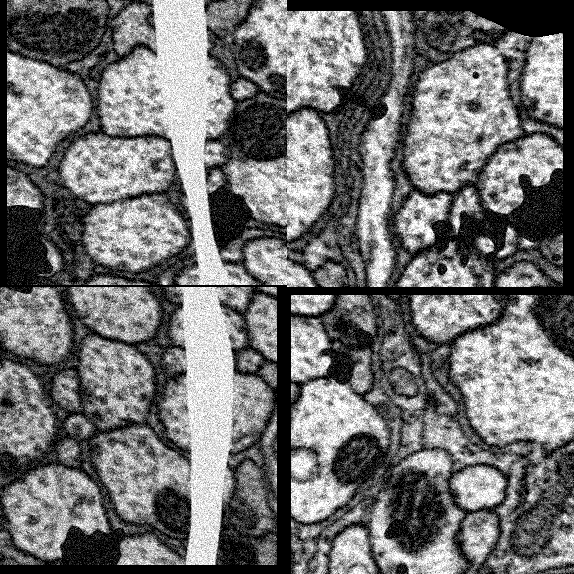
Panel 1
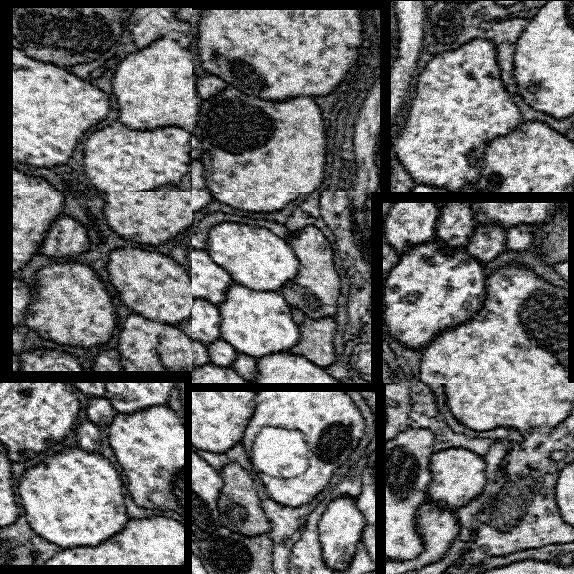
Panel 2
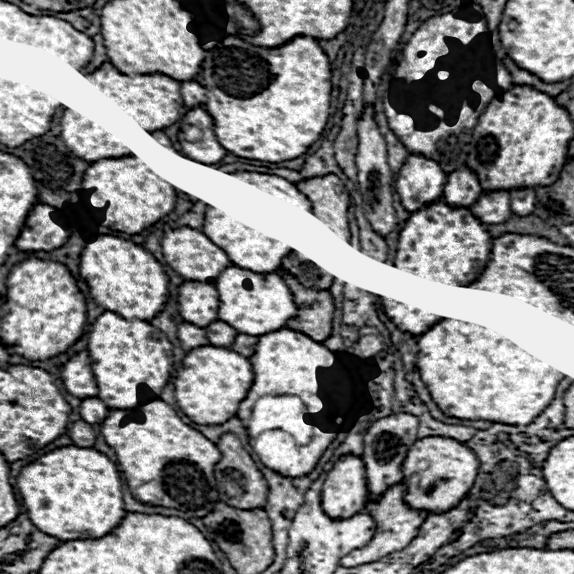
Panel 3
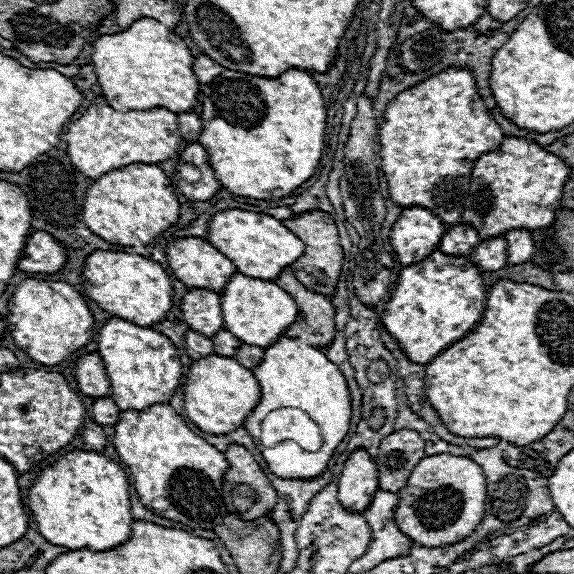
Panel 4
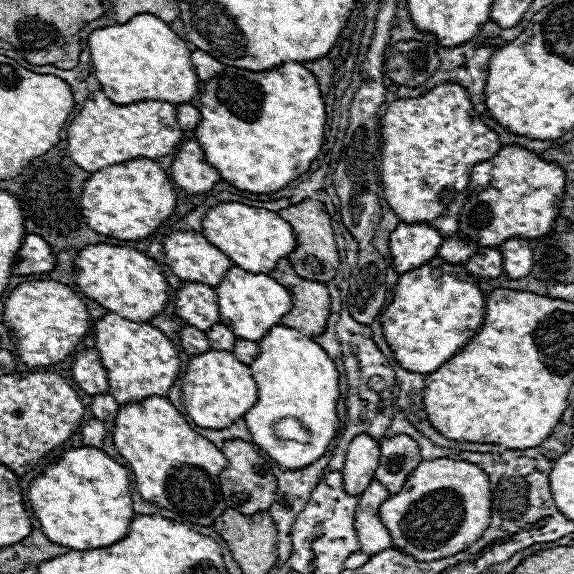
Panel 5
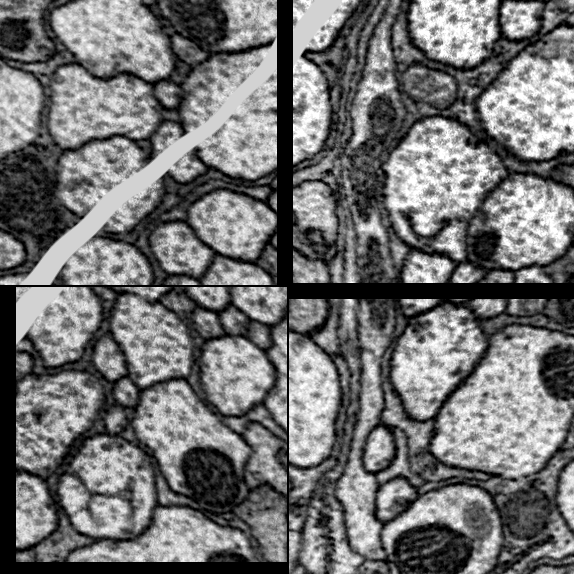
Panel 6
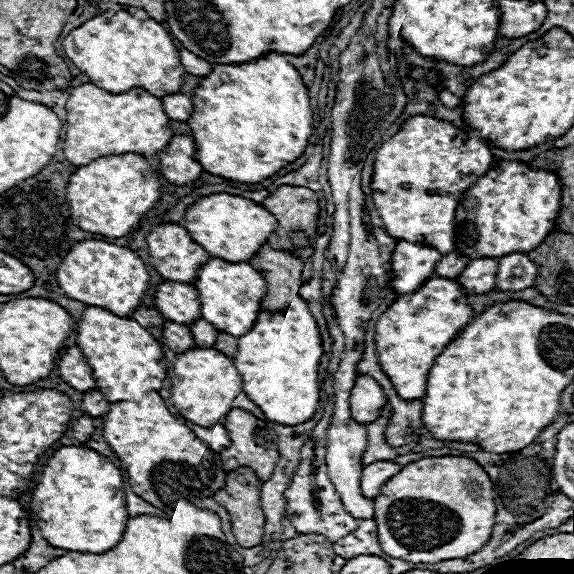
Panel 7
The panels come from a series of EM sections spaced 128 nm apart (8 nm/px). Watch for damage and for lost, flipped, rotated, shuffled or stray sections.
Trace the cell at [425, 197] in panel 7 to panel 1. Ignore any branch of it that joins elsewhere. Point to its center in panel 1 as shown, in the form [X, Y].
[463, 113]

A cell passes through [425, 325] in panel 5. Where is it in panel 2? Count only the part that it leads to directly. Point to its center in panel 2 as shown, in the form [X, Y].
[434, 288]

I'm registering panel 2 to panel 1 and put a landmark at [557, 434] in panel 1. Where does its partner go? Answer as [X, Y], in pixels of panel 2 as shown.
[540, 415]

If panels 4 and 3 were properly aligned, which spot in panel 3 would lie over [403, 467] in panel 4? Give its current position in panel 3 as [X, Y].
[394, 453]

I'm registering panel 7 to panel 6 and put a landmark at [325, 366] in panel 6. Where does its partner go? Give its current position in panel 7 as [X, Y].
[315, 330]

